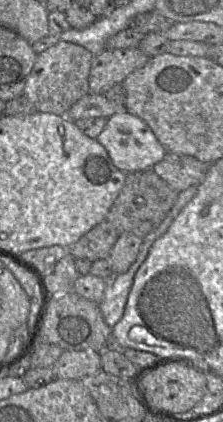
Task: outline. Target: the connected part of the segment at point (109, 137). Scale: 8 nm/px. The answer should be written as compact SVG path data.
M119 112L107 118L105 128L96 139L106 149L115 167L124 173L152 169L166 154L147 123L128 112Z

